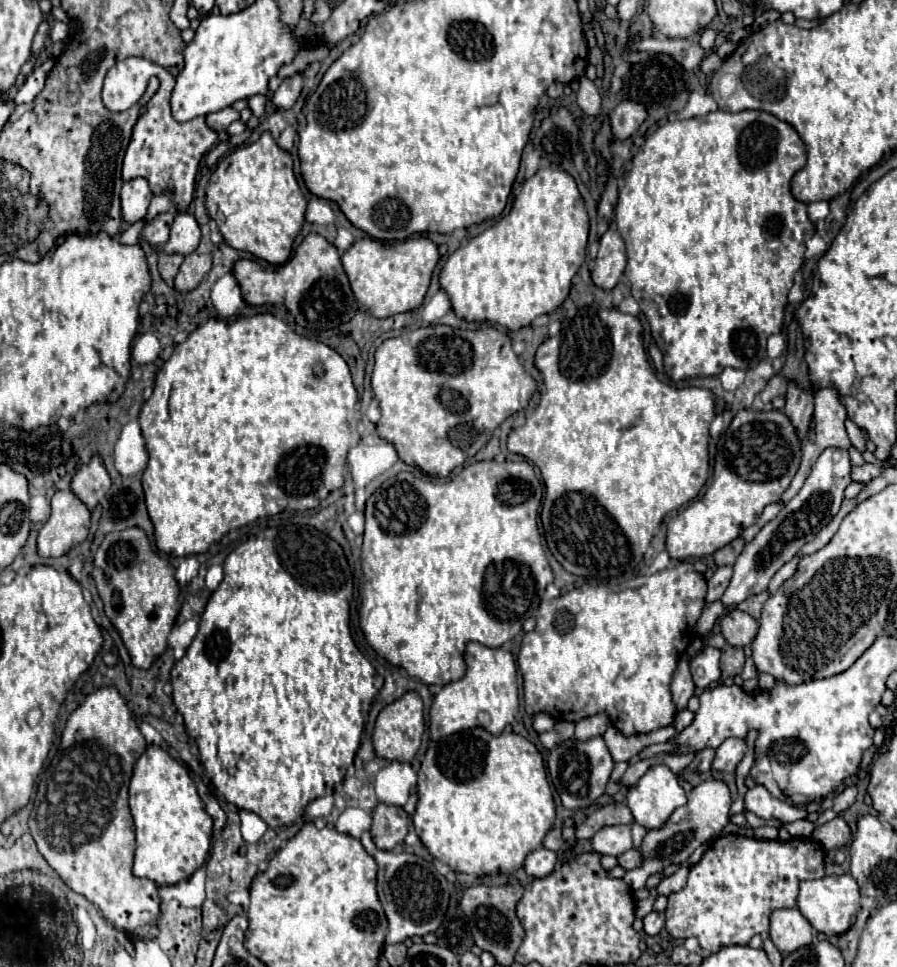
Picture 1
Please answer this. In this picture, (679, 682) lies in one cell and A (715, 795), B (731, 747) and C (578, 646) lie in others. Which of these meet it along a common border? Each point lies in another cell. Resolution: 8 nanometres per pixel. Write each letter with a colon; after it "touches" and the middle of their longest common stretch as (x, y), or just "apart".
A: apart
B: apart
C: touches (670, 686)

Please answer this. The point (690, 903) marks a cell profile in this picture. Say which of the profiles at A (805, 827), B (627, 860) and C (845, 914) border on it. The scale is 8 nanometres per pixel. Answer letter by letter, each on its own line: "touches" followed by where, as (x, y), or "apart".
A: touches (801, 836)
B: apart
C: touches (801, 883)

